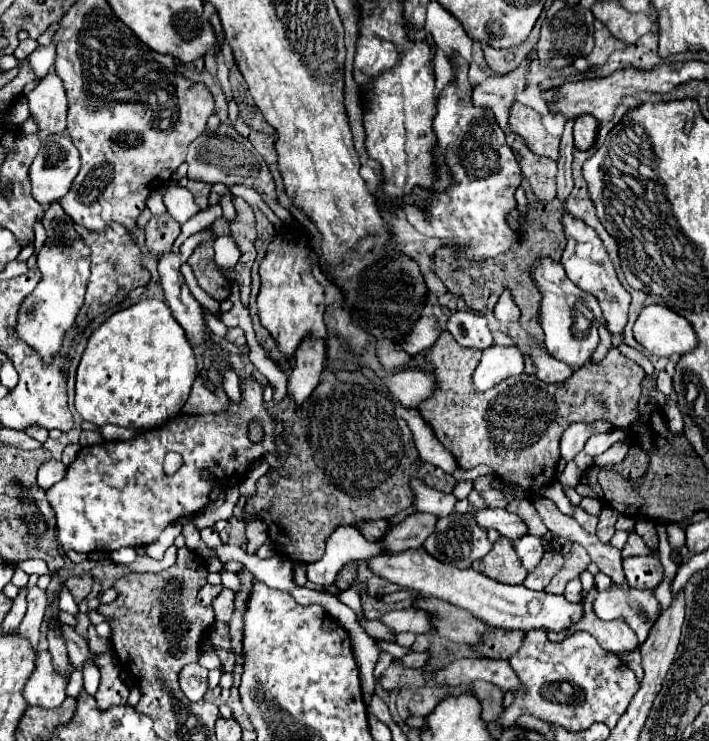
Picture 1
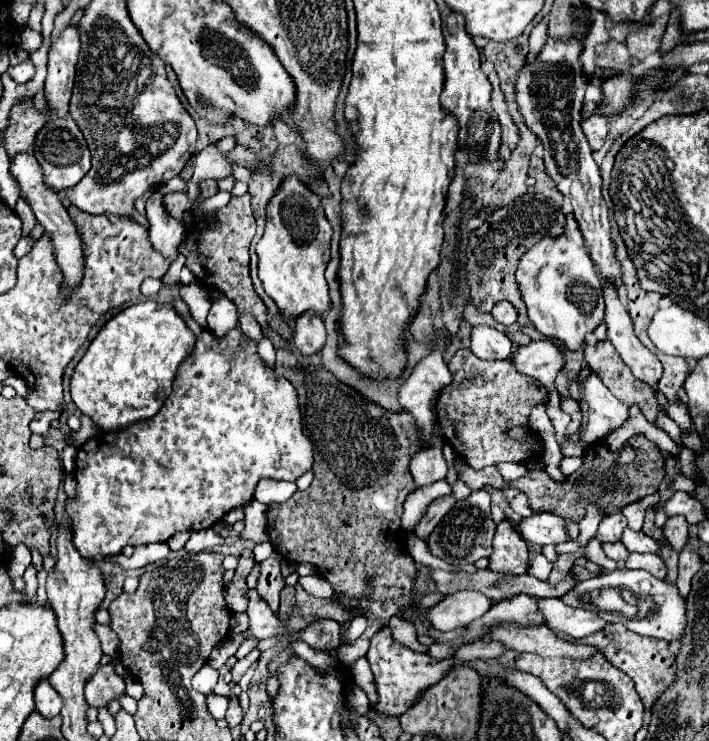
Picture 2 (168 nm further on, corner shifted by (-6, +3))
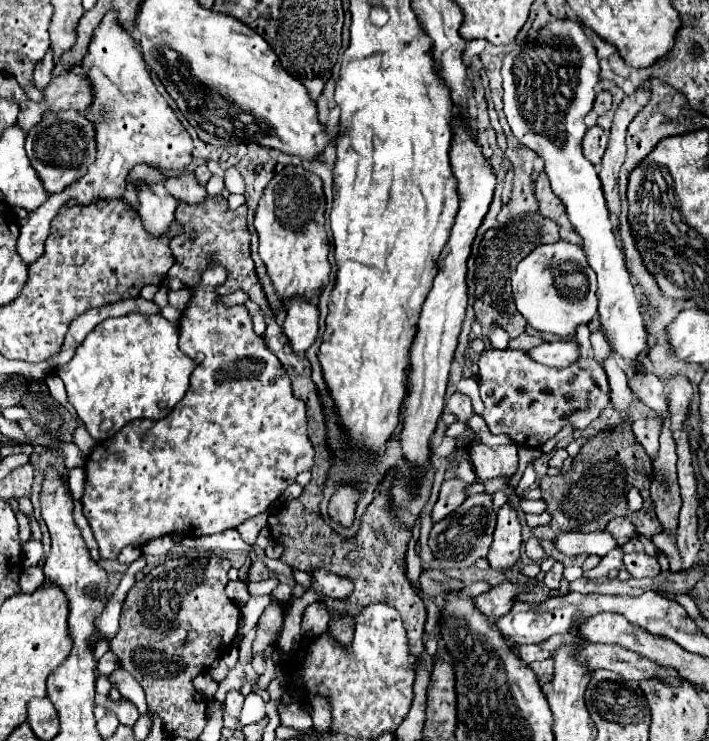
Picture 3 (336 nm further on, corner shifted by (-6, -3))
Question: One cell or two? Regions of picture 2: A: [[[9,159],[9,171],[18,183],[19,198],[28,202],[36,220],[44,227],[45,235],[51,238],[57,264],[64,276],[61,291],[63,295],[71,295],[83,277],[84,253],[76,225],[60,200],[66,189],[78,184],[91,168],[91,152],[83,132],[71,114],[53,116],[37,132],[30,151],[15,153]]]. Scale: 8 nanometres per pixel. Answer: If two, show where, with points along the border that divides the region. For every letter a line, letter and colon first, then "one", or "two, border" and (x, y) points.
A: two, border (30, 151), (41, 168), (44, 182), (60, 195)

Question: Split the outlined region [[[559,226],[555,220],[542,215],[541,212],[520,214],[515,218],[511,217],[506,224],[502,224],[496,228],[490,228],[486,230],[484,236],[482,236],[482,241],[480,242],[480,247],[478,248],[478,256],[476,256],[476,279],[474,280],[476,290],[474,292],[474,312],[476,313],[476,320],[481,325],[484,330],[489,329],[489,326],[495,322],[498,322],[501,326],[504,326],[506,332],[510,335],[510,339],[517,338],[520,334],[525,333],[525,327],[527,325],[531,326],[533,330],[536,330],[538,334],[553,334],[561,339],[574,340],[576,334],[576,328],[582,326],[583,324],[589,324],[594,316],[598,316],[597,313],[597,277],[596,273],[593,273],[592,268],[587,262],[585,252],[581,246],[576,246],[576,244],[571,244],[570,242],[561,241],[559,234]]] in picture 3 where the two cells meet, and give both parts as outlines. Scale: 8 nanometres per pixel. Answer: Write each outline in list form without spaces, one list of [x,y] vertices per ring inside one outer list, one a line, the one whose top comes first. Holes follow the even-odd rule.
[[[537,211],[536,213],[520,214],[515,218],[511,217],[506,224],[486,230],[478,248],[478,256],[476,256],[476,279],[474,280],[476,290],[473,308],[481,328],[487,330],[495,321],[504,326],[510,339],[525,333],[527,322],[518,312],[513,301],[512,275],[515,274],[516,265],[532,250],[542,244],[555,244],[555,242],[561,241],[558,229],[559,226],[555,220]]]
[[[558,241],[542,244],[516,265],[512,275],[513,301],[527,325],[538,334],[553,334],[574,340],[576,328],[589,324],[597,313],[597,277],[587,262],[581,246]]]

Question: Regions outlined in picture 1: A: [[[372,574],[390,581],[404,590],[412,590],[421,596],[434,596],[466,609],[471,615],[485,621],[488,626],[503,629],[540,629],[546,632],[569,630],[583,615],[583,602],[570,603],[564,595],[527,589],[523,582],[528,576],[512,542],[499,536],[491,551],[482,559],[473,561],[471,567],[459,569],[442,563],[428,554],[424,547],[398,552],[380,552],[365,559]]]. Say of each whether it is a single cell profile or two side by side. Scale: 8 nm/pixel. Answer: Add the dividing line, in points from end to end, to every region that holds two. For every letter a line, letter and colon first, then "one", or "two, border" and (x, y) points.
A: two, border (470, 568), (482, 572), (499, 582), (522, 584)

